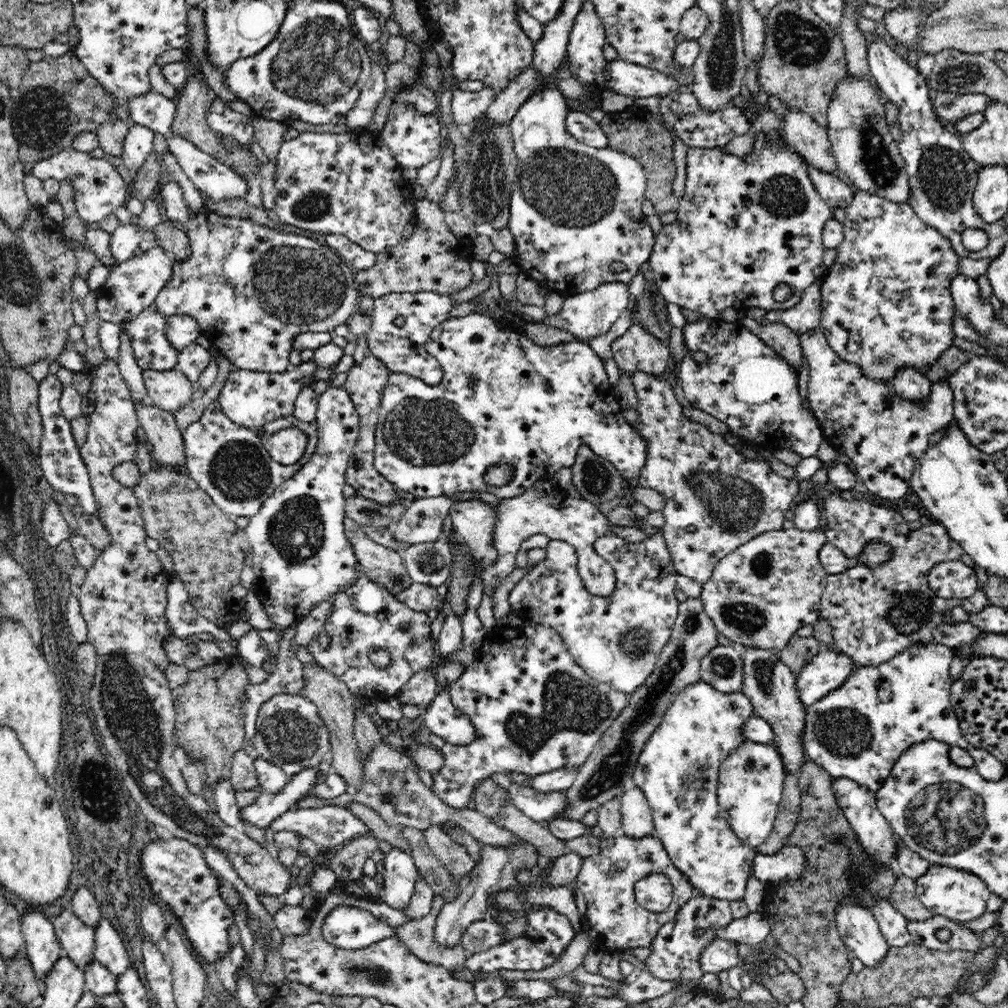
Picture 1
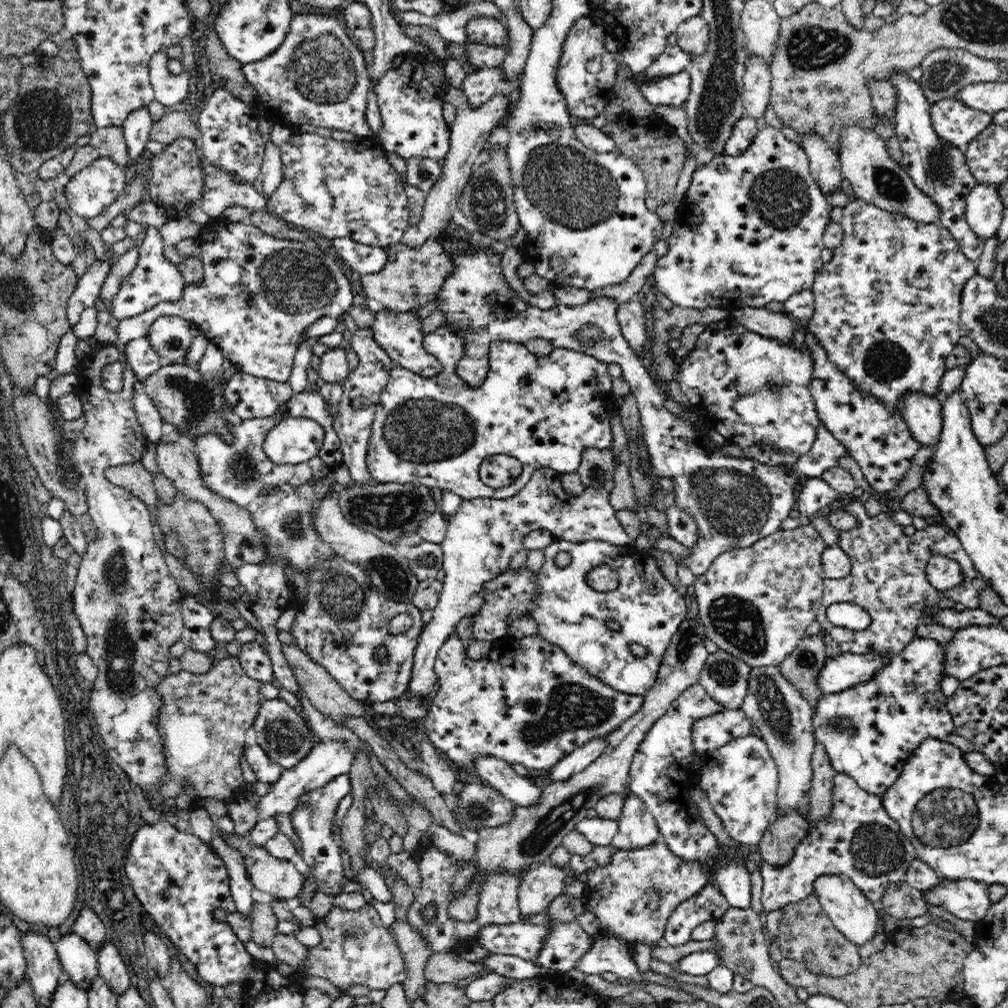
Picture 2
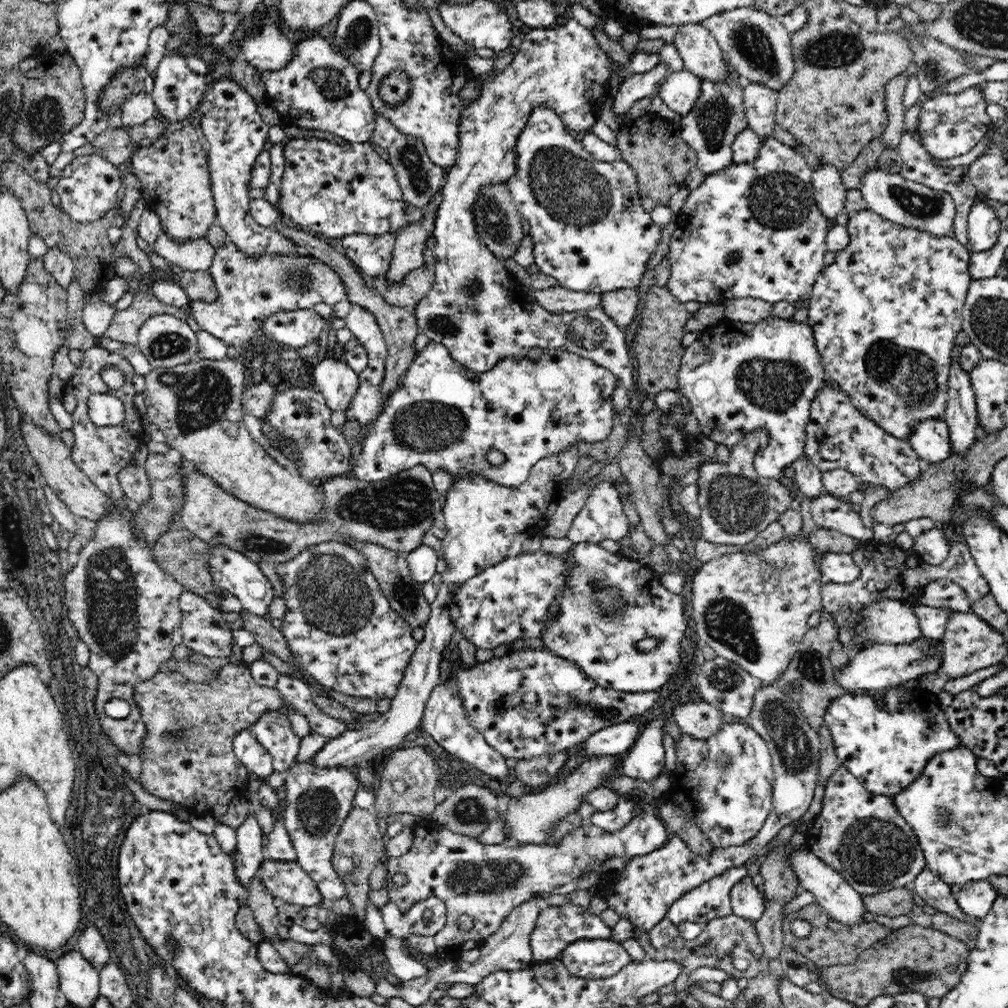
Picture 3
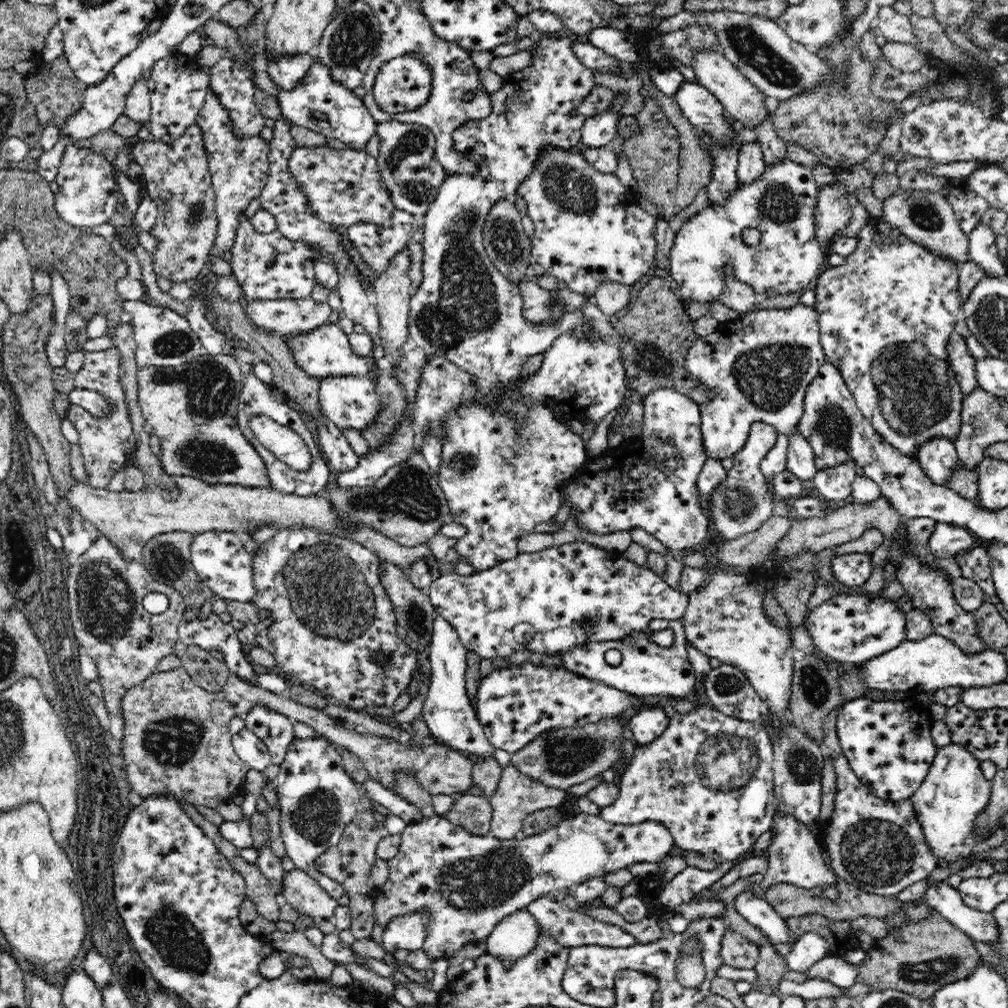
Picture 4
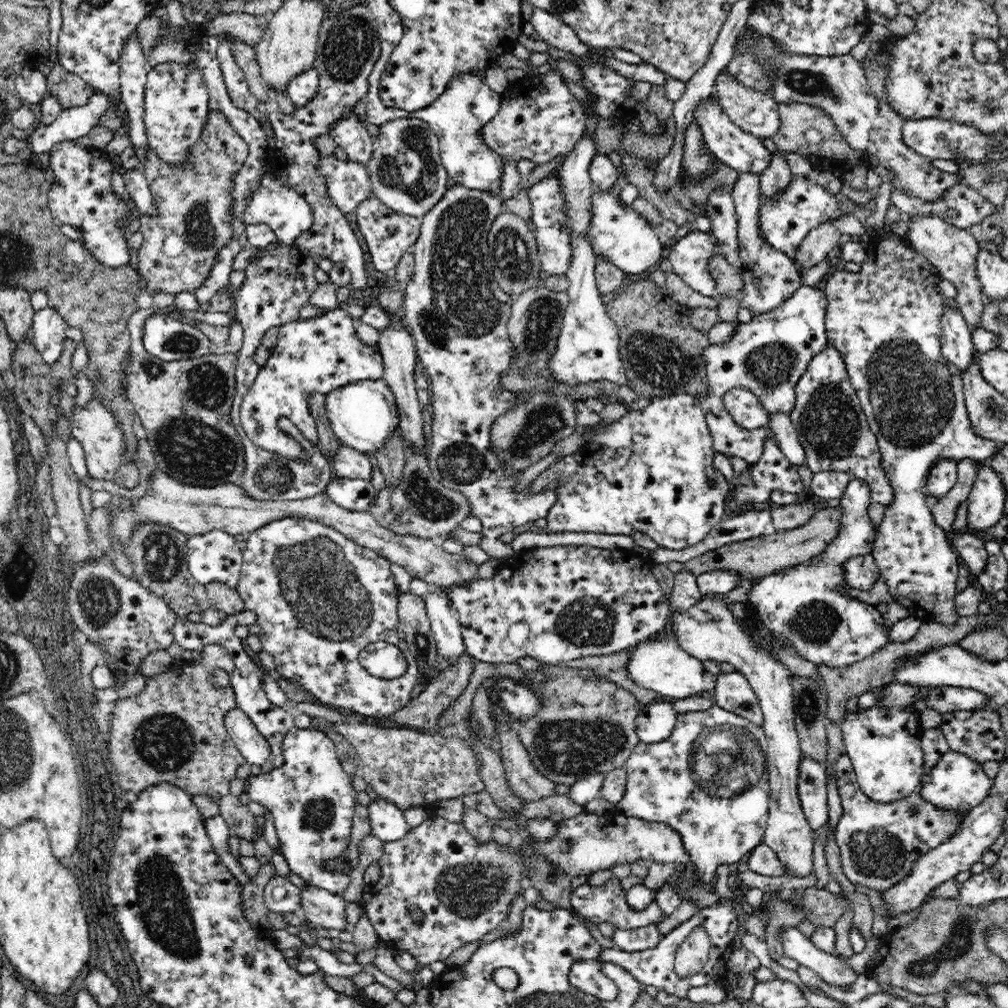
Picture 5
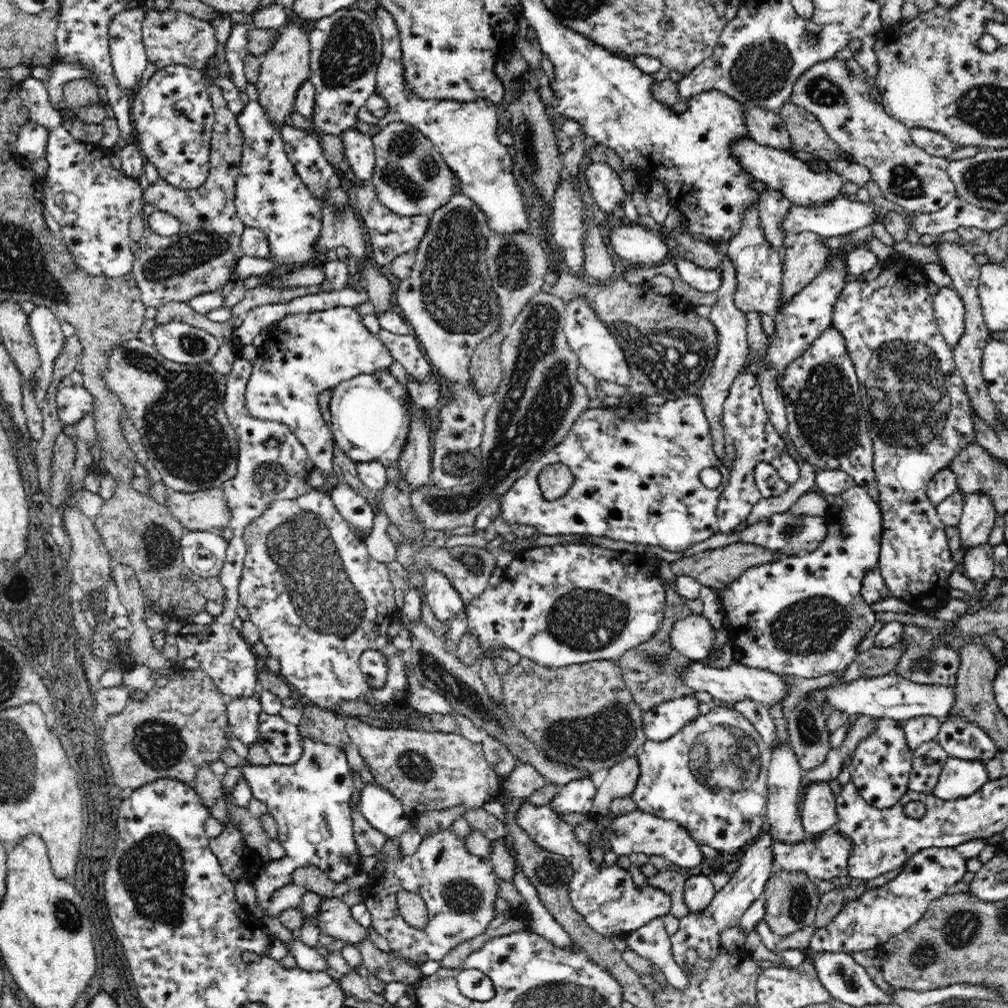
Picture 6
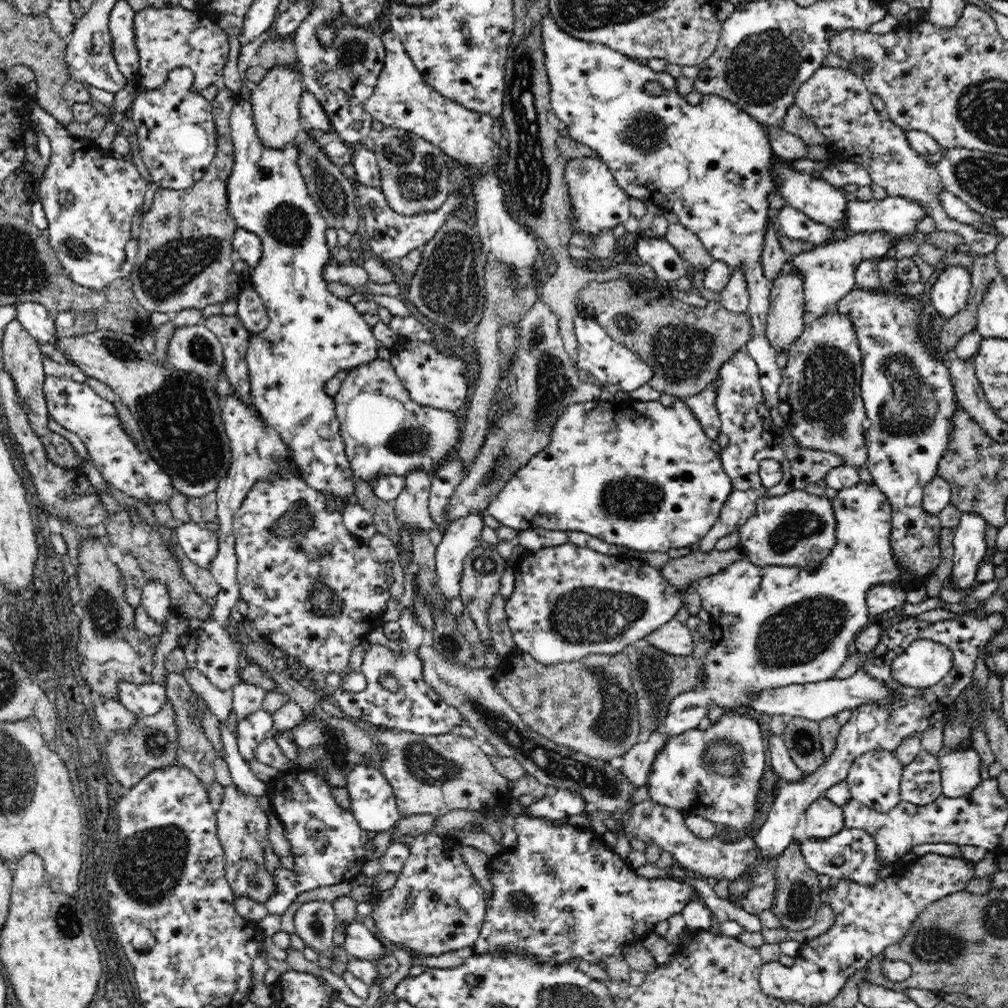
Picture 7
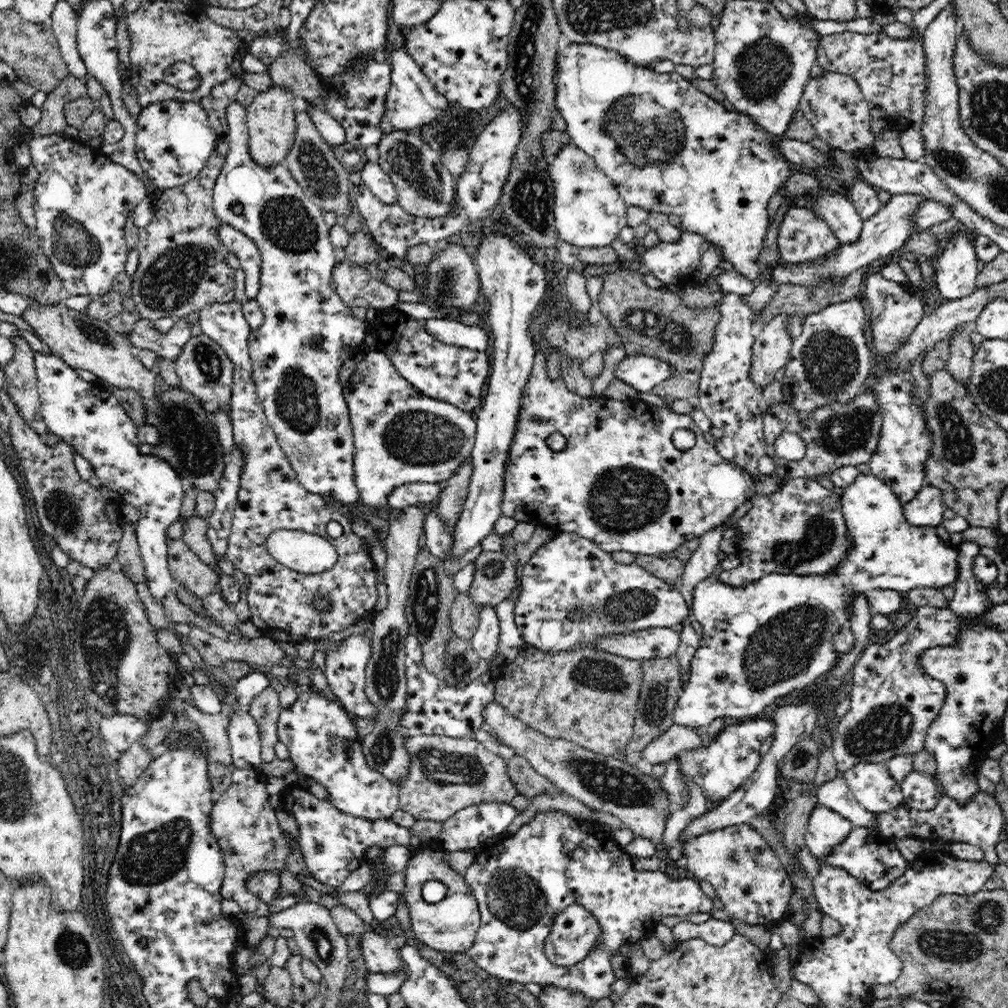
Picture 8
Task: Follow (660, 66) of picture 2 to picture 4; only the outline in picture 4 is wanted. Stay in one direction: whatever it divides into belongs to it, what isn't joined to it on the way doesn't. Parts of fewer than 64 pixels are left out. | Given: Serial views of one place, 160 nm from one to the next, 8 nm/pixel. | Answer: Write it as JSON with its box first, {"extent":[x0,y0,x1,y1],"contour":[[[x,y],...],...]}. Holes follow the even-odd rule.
{"extent":[577,92,627,150],"contour":[[[618,92],[603,113],[587,117],[582,126],[580,143],[577,149],[582,150],[588,147],[598,148],[604,145],[612,145],[612,139],[618,135],[619,119],[623,117],[622,104],[626,102],[627,94]]]}

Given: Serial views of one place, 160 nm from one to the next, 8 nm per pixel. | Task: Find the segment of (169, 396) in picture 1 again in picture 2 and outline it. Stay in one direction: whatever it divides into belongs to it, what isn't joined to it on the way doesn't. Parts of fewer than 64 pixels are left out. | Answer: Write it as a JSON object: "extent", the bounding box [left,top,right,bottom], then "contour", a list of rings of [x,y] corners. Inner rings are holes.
{"extent":[144,362,233,444],"contour":[[[178,362],[161,366],[144,383],[146,394],[152,399],[160,417],[164,422],[173,424],[181,436],[189,432],[196,440],[206,434],[216,434],[228,444],[232,444],[232,432],[229,426],[233,418],[231,408],[225,404],[223,397],[227,382],[228,378],[223,378],[219,380],[218,386],[214,381],[214,373],[203,374],[199,369]]]}

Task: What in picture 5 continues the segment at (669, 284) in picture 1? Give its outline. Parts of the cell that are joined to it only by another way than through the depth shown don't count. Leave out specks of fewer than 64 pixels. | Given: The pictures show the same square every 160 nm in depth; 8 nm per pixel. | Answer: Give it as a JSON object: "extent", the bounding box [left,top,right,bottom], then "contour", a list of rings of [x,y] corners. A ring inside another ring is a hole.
{"extent":[669,175,844,296],"contour":[[[794,175],[788,186],[785,186],[775,197],[761,199],[759,209],[761,238],[776,250],[781,250],[793,261],[798,246],[812,229],[818,228],[828,220],[838,220],[840,216],[844,216],[844,211],[838,206],[834,195],[803,175]],[[691,231],[686,236],[675,242],[672,250],[669,252],[669,261],[675,272],[688,286],[698,291],[704,296],[716,296],[717,286],[715,278],[710,274],[708,262],[712,256],[719,254],[718,241],[711,231]]]}

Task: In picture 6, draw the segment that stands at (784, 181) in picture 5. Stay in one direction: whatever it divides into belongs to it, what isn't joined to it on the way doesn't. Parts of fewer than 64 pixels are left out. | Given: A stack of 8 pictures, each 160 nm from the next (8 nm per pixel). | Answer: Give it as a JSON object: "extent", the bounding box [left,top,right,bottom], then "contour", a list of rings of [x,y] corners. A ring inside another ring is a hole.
{"extent":[757,187,790,249],"contour":[[[767,187],[757,200],[757,209],[760,220],[760,227],[764,231],[764,237],[768,244],[783,249],[784,244],[782,222],[786,220],[790,208],[790,199],[782,195],[780,191]]]}

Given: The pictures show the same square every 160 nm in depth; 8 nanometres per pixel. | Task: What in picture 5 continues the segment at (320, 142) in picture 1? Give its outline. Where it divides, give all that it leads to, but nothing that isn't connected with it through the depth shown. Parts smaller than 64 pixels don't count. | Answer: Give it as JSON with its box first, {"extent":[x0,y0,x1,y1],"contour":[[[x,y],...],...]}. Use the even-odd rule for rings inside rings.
{"extent":[317,155,375,214],"contour":[[[320,155],[317,171],[325,180],[330,200],[342,214],[355,213],[366,198],[375,196],[367,166],[360,162]]]}

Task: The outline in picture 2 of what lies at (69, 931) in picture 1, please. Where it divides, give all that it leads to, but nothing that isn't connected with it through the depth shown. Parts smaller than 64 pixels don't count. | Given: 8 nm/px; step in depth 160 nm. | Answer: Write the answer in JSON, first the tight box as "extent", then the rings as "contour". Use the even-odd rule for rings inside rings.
{"extent":[55,932,99,990],"contour":[[[76,932],[64,934],[55,944],[63,970],[74,985],[87,990],[99,976],[97,952]]]}

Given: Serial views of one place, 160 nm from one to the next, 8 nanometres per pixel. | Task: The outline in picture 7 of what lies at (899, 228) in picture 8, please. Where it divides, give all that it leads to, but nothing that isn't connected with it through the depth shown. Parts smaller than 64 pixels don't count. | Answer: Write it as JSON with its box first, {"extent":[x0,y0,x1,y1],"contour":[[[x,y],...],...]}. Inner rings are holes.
{"extent":[785,230,895,318],"contour":[[[885,230],[876,232],[854,232],[846,239],[838,239],[794,255],[785,263],[786,271],[794,271],[796,276],[804,281],[803,310],[810,312],[814,318],[820,318],[830,313],[830,306],[834,306],[852,289],[856,288],[855,270],[862,260],[879,261],[892,255],[895,237]]]}

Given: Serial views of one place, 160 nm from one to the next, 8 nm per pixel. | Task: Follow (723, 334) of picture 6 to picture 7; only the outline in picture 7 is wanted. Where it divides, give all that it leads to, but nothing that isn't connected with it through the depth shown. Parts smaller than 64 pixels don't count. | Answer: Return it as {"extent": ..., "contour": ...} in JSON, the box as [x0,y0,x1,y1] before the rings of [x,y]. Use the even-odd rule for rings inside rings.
{"extent":[680,381,721,441],"contour":[[[712,381],[701,393],[680,398],[690,407],[690,412],[696,416],[711,441],[717,440],[721,433],[720,413],[714,405],[716,390],[718,385],[716,381]]]}

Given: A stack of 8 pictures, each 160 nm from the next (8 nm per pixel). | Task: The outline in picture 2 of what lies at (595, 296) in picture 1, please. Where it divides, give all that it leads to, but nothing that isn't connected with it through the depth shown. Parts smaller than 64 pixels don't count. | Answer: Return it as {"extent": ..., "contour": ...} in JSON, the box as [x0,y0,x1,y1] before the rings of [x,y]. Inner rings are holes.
{"extent":[436,244,798,576],"contour":[[[469,244],[474,252],[465,255],[452,254],[454,270],[444,280],[444,286],[440,294],[436,296],[439,303],[436,311],[442,311],[446,315],[446,323],[452,331],[460,333],[464,337],[464,354],[458,360],[455,371],[468,386],[478,387],[484,382],[489,371],[489,348],[496,341],[512,341],[526,344],[530,338],[545,338],[553,347],[567,348],[570,350],[589,354],[605,362],[616,362],[622,369],[622,376],[629,384],[630,392],[636,400],[639,415],[641,417],[642,440],[648,449],[648,462],[654,476],[659,479],[668,478],[674,481],[676,492],[676,507],[681,508],[695,520],[698,527],[698,540],[689,548],[690,554],[686,558],[676,558],[678,565],[684,565],[696,576],[706,573],[712,562],[723,553],[737,548],[746,548],[754,542],[780,530],[782,522],[790,516],[792,508],[797,506],[796,492],[798,492],[798,476],[788,475],[779,466],[767,466],[748,458],[734,458],[724,456],[718,446],[710,444],[710,448],[700,440],[700,432],[673,411],[664,407],[668,398],[665,387],[654,378],[648,366],[642,363],[642,359],[633,351],[629,342],[624,338],[621,331],[616,310],[619,298],[599,296],[592,297],[586,304],[578,306],[558,305],[550,310],[542,310],[537,306],[527,304],[509,285],[503,268],[501,267],[501,255],[490,248],[477,248]]]}

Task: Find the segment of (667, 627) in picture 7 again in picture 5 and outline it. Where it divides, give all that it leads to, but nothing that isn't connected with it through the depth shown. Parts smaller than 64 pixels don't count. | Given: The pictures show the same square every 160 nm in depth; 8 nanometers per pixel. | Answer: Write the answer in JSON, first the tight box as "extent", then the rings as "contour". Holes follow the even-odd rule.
{"extent":[673,595,814,876],"contour":[[[703,595],[688,610],[673,620],[678,645],[683,651],[698,658],[699,661],[718,660],[732,664],[735,670],[743,674],[756,693],[763,712],[763,731],[767,743],[765,770],[770,785],[769,816],[765,828],[763,843],[769,846],[790,876],[810,876],[814,874],[814,840],[812,827],[803,813],[798,796],[798,773],[802,751],[800,737],[795,725],[795,705],[793,679],[791,672],[772,654],[758,646],[752,636],[753,629],[743,619],[738,622],[728,603],[720,596],[713,598]]]}

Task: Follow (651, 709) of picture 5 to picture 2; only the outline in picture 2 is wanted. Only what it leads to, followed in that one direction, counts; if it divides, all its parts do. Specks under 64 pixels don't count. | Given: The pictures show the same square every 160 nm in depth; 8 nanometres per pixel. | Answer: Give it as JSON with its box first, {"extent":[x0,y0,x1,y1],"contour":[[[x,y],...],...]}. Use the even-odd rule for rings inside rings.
{"extent":[547,735,608,782],"contour":[[[607,735],[592,738],[579,746],[572,754],[568,754],[557,762],[547,774],[550,782],[560,782],[560,780],[568,780],[570,776],[582,772],[593,760],[596,760],[600,754],[604,752],[605,746],[608,744]]]}

